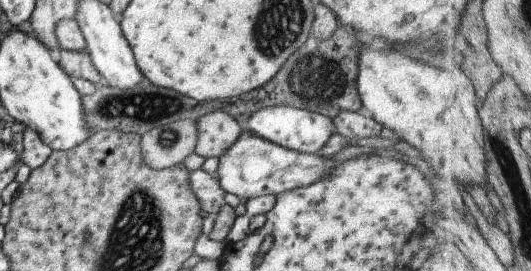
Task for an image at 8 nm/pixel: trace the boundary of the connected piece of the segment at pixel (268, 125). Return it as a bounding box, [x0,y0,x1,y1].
[246,105,336,154]

